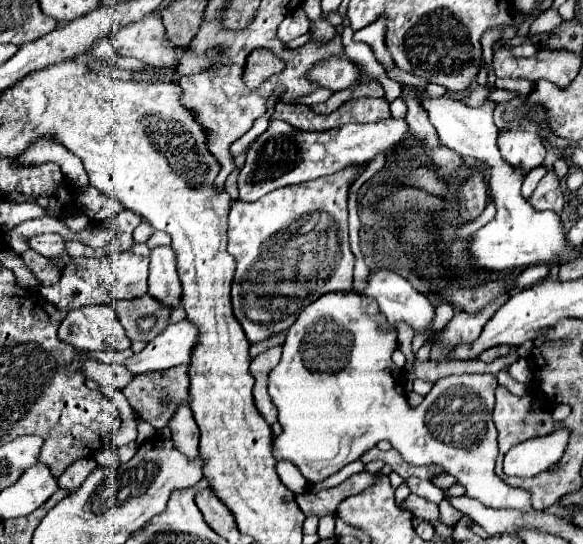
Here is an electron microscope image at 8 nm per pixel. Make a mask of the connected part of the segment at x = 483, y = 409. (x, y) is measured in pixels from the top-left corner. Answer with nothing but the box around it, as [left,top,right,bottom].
[269,290,531,512]

